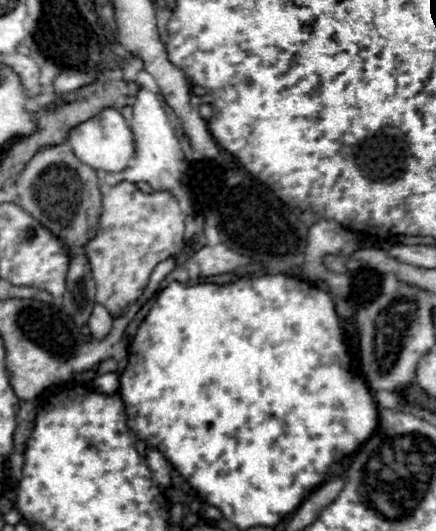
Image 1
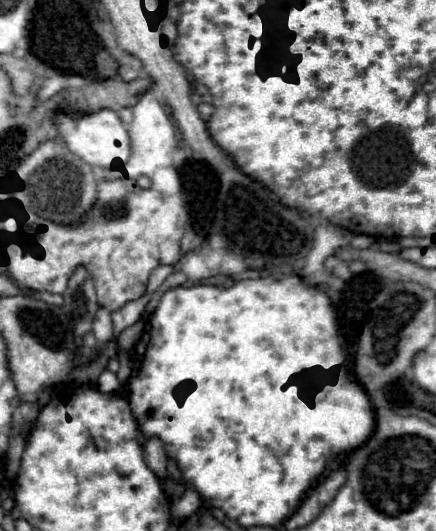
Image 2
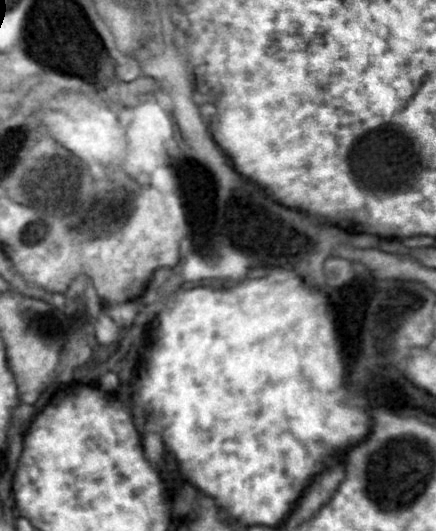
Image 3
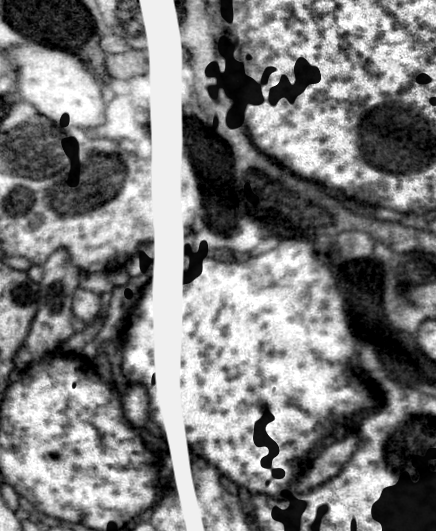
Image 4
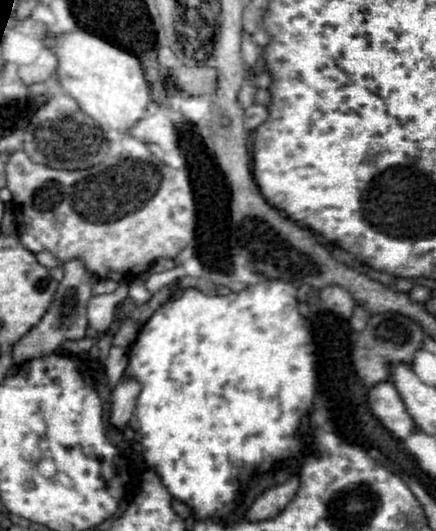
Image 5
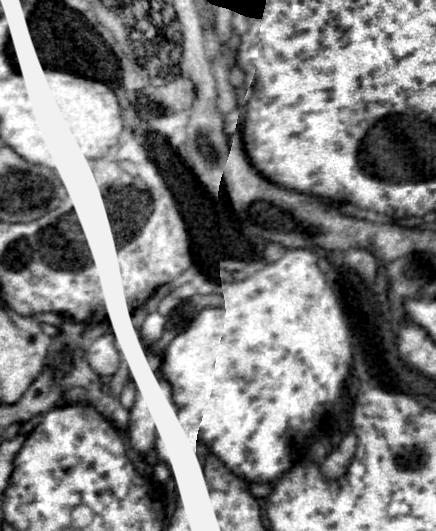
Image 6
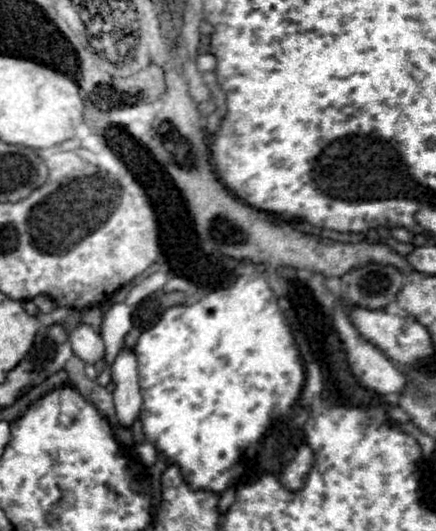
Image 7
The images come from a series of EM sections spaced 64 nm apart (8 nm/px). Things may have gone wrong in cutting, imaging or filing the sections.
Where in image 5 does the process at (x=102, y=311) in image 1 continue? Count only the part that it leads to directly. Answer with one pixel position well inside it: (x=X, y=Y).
(x=101, y=310)

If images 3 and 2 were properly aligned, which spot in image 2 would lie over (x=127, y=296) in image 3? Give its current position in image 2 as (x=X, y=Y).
(x=127, y=296)

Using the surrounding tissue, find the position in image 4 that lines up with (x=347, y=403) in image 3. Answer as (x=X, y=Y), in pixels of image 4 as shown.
(x=361, y=376)

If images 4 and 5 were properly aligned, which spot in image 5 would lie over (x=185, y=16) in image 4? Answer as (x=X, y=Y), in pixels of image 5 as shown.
(x=212, y=42)

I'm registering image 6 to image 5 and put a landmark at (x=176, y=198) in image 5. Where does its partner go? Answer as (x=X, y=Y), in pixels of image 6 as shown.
(x=165, y=219)

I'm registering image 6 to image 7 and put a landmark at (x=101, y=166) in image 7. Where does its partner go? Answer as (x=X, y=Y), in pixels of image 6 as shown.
(x=137, y=175)

